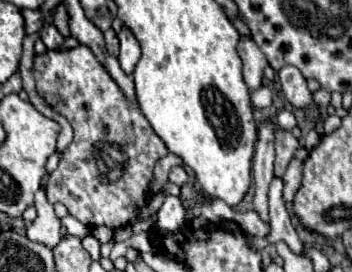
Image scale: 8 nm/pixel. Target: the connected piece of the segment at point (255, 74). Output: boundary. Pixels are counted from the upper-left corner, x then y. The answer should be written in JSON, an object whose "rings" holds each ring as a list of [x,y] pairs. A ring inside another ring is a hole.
{"rings":[[[242,37],[240,45],[238,45],[238,53],[240,53],[240,59],[244,63],[244,83],[250,91],[256,91],[262,87],[262,71],[264,67],[268,65],[266,57],[262,55],[262,51],[256,47],[254,41]]]}

